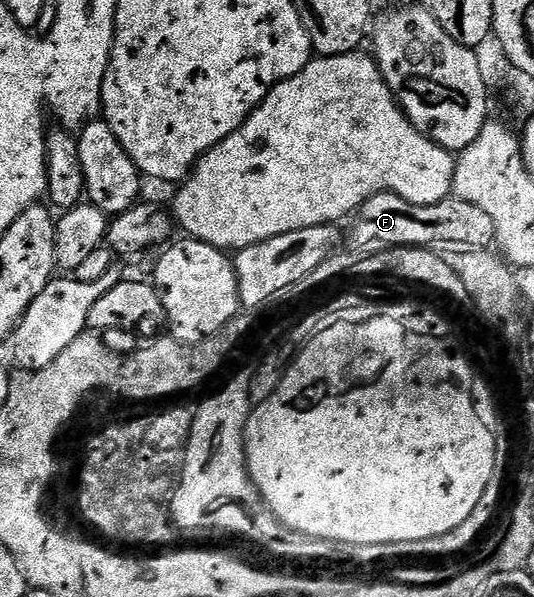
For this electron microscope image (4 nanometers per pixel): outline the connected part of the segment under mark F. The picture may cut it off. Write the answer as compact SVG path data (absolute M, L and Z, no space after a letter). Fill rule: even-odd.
M383 191L368 199L354 219L355 232L346 236L345 243L365 257L391 247L434 249L437 245L473 245L473 249L488 249L495 242L492 218L468 201L454 197L442 199L437 205L413 205L399 195Z

